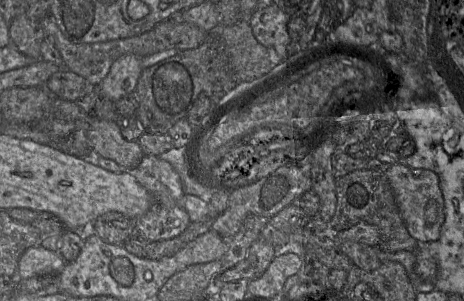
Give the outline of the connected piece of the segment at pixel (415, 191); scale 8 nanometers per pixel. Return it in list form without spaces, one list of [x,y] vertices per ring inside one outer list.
[[[403,162],[389,166],[385,174],[410,235],[420,244],[437,241],[445,220],[444,198],[438,175],[429,169],[412,168]]]

